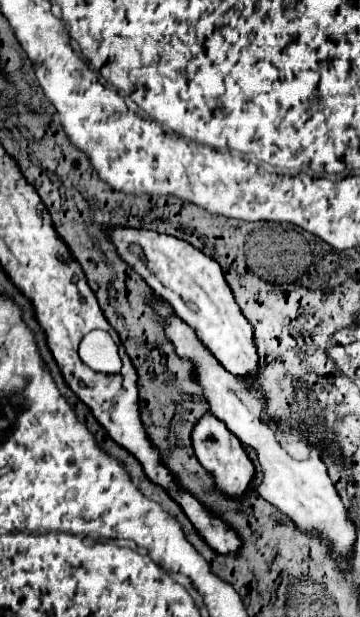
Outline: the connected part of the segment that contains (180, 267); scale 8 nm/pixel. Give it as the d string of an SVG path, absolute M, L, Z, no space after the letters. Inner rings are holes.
M114 228L108 234L122 260L128 262L160 298L172 304L174 312L196 330L202 344L230 374L240 378L252 378L258 374L260 364L254 342L254 328L242 314L220 266L212 258L202 254L192 244L168 234L136 228ZM130 244L138 244L144 250L146 264L130 252Z

